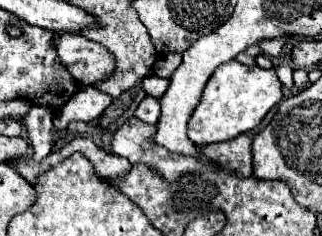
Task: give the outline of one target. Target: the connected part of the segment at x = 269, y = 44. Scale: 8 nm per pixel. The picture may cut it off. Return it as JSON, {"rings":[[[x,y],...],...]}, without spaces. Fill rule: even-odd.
{"rings":[[[282,37],[282,39],[264,39],[262,43],[258,43],[258,47],[262,49],[264,55],[268,57],[280,57],[282,53],[282,45],[288,41],[288,37]]]}

